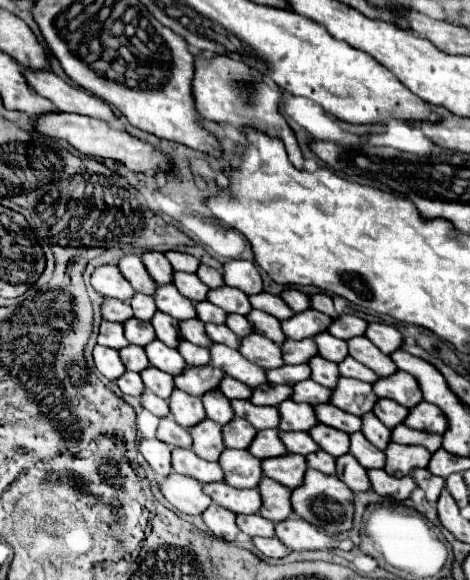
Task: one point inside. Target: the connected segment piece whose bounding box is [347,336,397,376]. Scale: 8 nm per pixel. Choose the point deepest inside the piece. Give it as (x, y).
(362, 349)

